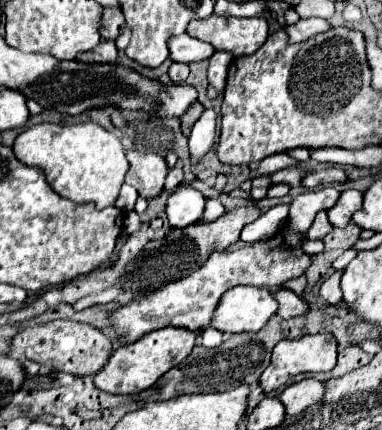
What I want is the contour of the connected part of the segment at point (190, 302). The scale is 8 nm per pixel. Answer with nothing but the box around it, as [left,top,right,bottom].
[111,187,339,345]

